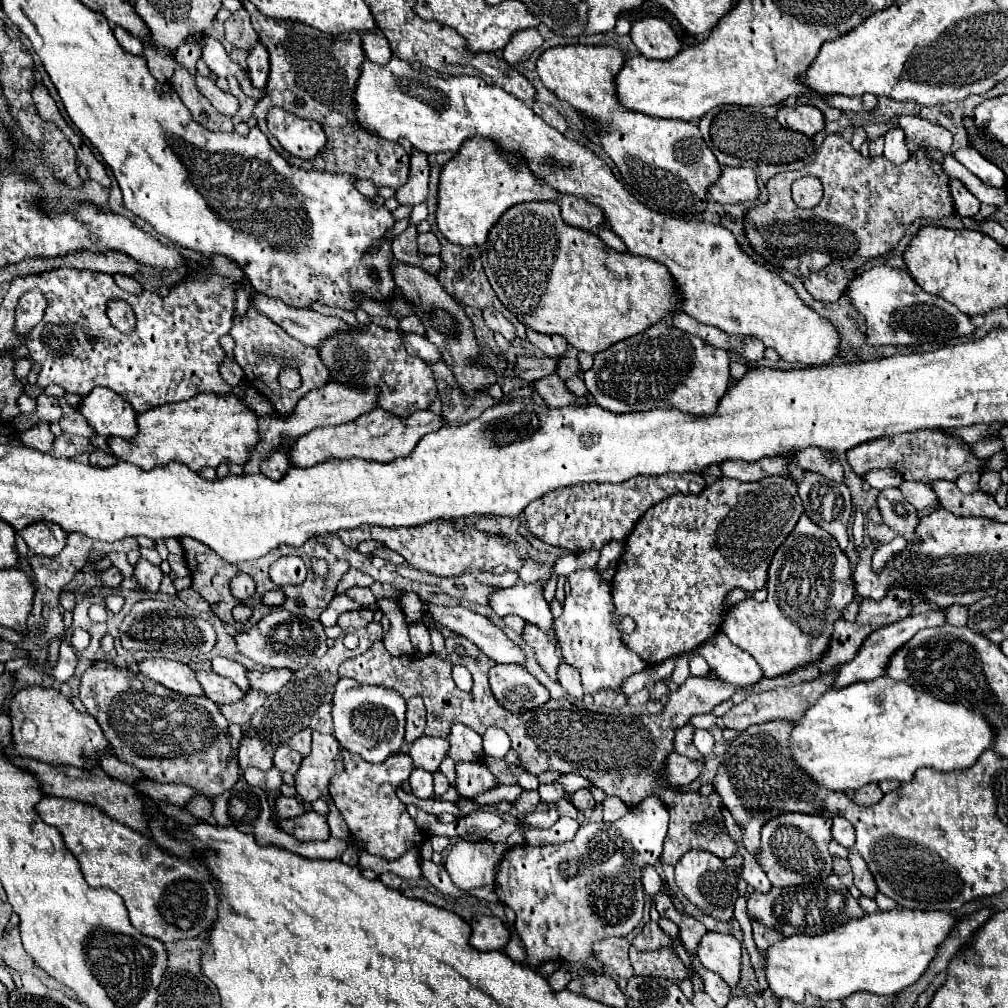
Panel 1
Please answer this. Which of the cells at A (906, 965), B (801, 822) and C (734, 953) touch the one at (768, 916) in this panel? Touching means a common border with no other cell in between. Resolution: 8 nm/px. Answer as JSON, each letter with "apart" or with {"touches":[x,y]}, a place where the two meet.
{"A":{"touches":[825,931]},"B":{"touches":[803,884]},"C":"apart"}

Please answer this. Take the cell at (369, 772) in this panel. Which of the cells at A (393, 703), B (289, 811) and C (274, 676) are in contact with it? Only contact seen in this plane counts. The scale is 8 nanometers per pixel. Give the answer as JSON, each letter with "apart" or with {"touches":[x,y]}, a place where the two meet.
{"A":{"touches":[366,759]},"B":"apart","C":"apart"}

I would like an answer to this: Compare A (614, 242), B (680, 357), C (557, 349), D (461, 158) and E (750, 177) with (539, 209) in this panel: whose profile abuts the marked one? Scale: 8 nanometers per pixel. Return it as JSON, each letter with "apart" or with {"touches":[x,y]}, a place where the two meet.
{"A":{"touches":[608,245]},"B":{"touches":[632,335]},"C":{"touches":[549,334]},"D":{"touches":[511,207]},"E":"apart"}

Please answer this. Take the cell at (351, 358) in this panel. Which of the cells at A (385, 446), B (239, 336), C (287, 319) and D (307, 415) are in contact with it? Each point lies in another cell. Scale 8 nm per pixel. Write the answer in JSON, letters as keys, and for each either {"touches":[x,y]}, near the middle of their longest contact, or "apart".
{"A":{"touches":[401,415]},"B":{"touches":[324,363]},"C":{"touches":[335,334]},"D":{"touches":[359,388]}}

